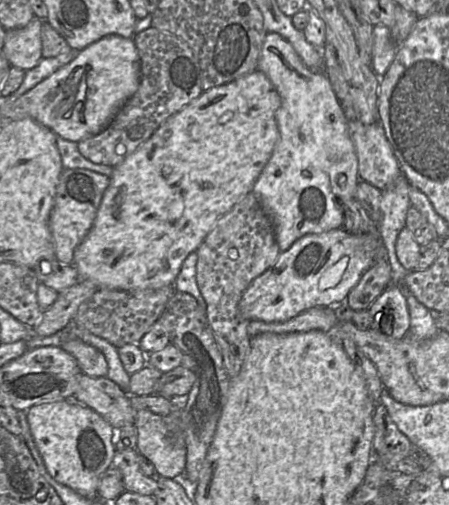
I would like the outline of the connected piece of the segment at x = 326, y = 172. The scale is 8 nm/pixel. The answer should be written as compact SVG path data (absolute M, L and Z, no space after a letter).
M266 32L257 69L274 85L281 105L276 112L279 139L253 194L269 216L283 252L304 235L342 227L344 204L356 199L358 159L348 119L324 72L310 70L293 46L275 32Z

